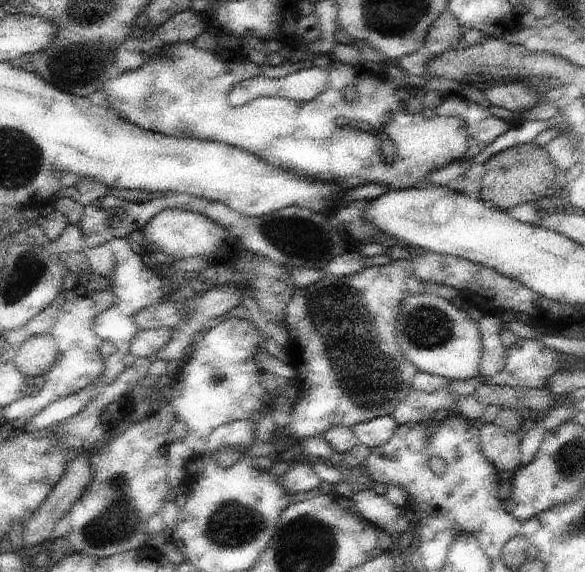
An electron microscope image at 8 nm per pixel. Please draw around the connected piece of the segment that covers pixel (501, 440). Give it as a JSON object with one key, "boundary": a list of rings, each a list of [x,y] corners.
{"boundary":[[[496,423],[480,426],[479,439],[485,457],[499,470],[516,470],[521,464],[521,441],[514,431]]]}

